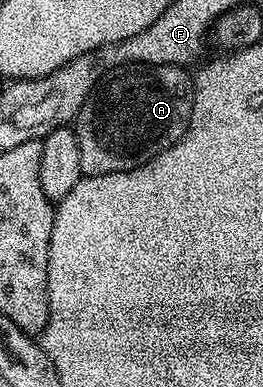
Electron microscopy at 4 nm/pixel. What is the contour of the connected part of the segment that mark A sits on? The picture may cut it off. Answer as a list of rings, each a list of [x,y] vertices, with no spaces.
[[[139,65],[105,73],[75,119],[82,175],[133,170],[178,142],[193,111],[193,78],[189,73],[179,66]]]

